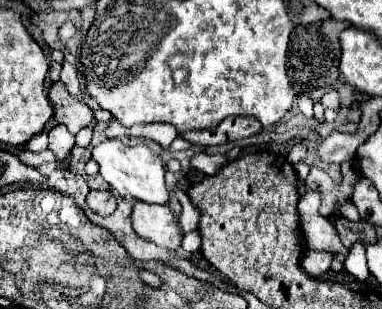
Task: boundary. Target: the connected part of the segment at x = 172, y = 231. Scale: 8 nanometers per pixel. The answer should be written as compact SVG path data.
M136 201L132 207L132 225L138 237L164 249L178 249L182 233L168 205L150 205Z

